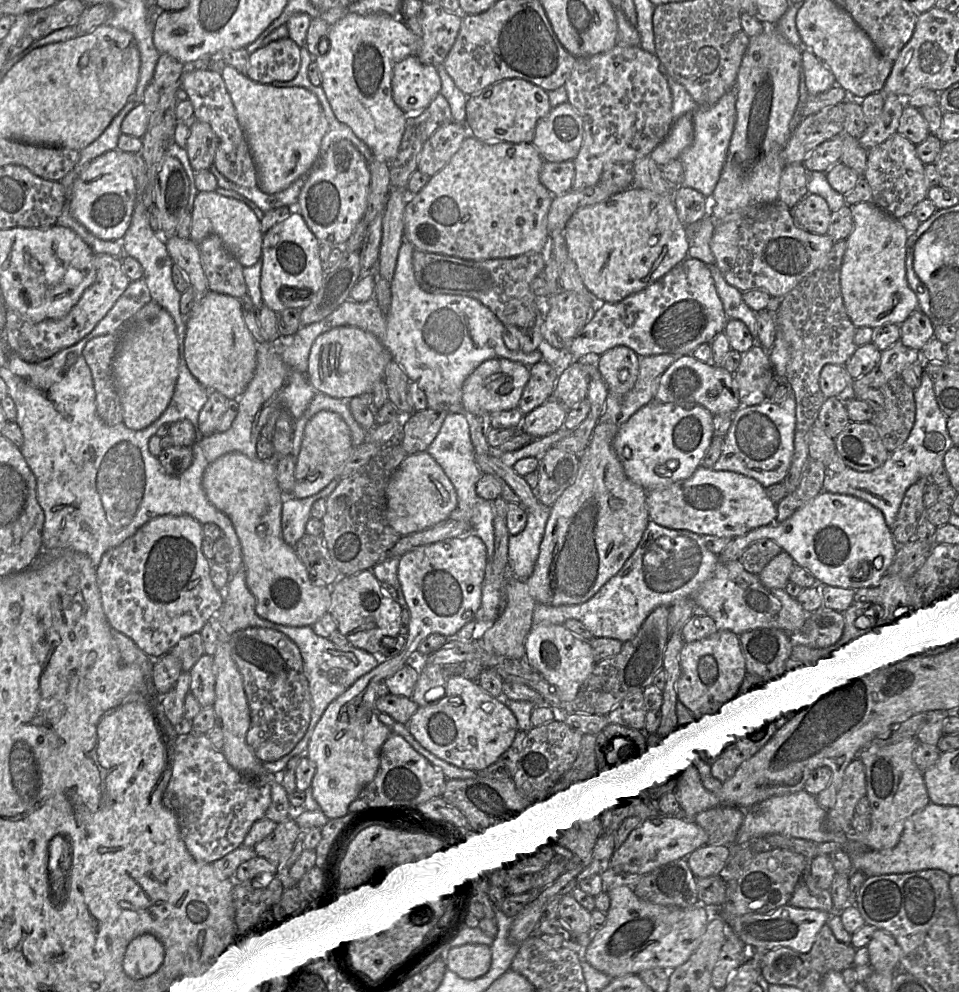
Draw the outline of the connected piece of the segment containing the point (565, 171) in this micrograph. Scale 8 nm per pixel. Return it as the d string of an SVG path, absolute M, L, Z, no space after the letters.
M574 160L545 161L540 170L540 181L553 196L560 196L572 190L574 176Z

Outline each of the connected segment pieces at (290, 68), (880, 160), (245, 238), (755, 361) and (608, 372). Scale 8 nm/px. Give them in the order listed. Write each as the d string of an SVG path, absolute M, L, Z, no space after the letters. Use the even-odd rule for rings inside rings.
M289 37L261 46L249 56L246 76L261 84L290 81L300 69L300 51Z
M896 132L867 151L867 168L862 177L872 190L871 202L896 219L912 213L914 207L927 198L929 191L925 179L925 165L917 156L916 145Z
M215 191L199 192L191 213L192 230L190 239L199 244L210 234L218 235L226 249L243 267L250 267L262 259L263 235L261 224L255 213L244 203L217 194Z
M755 344L747 352L741 353L740 364L733 374L738 387L741 407L759 405L767 400L765 391L771 380L774 378L769 351L763 349L759 344Z
M626 346L614 347L599 357L597 368L609 392L624 394L633 389L639 375L640 360L641 358ZM623 369L630 372L626 382L619 379Z

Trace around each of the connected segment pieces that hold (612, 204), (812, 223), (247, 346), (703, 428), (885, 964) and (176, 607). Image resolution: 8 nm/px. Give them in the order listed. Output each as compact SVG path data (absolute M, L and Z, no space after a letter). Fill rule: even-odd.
M635 186L578 209L565 226L564 237L585 287L598 303L617 303L640 292L688 256L687 227L678 218L672 195L660 195Z
M808 194L791 208L795 223L812 233L827 233L831 210L827 201L817 194Z
M209 290L186 318L184 356L186 364L209 391L238 399L252 380L257 365L256 341L245 324L241 301Z
M652 401L621 427L613 447L628 478L648 492L691 477L702 466L702 460L713 437L713 415L704 407L697 404L677 405Z
M876 928L867 948L873 970L896 973L901 969L901 948L889 932Z
M160 515L146 522L120 545L106 551L99 565L96 567L97 584L101 595L101 602L109 625L112 629L132 639L133 642L152 659L159 659L164 654L168 653L182 638L193 633L200 633L206 623L214 620L214 617L220 611L224 603L223 592L214 586L210 577L211 561L203 554L203 539L202 524L194 518L187 515Z

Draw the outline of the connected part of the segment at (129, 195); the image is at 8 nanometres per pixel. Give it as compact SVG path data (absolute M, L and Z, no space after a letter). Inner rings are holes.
M118 148L107 151L91 161L74 181L70 213L99 239L122 239L130 226L136 199L133 155Z

